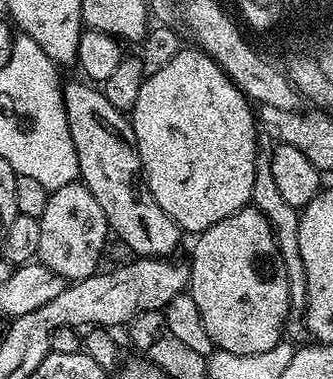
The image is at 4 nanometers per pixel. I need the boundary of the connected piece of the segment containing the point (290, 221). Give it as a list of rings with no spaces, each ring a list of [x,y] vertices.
[[[267,131],[258,132],[258,156],[256,157],[256,173],[252,181],[252,197],[250,203],[258,211],[264,213],[268,225],[272,225],[272,233],[276,237],[276,245],[280,249],[280,257],[284,261],[284,273],[288,273],[288,301],[290,312],[286,315],[285,334],[307,334],[306,310],[308,309],[308,273],[304,269],[304,257],[300,257],[300,211],[288,205],[288,200],[279,192],[272,174],[272,153],[276,144]]]

